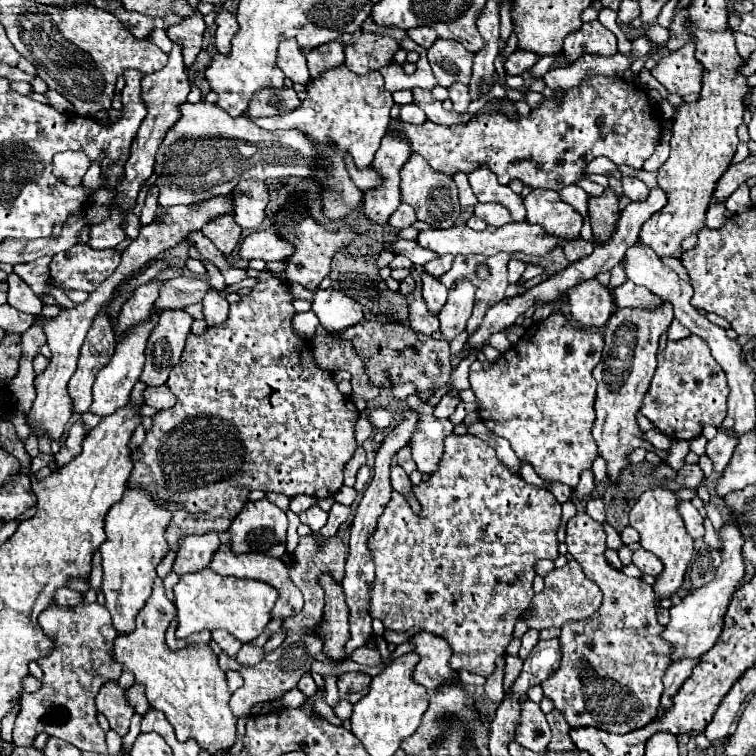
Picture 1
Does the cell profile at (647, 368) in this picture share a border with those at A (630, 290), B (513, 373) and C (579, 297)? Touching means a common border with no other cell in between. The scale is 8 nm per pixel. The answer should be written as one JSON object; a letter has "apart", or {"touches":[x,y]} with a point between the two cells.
{"A":{"touches":[642,307]},"B":{"touches":[596,394]},"C":{"touches":[606,321]}}

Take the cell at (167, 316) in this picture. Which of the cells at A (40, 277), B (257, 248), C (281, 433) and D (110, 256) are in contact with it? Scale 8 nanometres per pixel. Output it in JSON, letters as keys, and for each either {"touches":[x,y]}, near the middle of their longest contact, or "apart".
{"A":"apart","B":"apart","C":{"touches":[179,358]},"D":"apart"}

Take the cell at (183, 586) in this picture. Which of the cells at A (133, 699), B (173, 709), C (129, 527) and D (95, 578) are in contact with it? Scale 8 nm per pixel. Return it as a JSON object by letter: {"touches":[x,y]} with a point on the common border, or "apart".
{"A":"apart","B":{"touches":[176,609]},"C":"apart","D":"apart"}

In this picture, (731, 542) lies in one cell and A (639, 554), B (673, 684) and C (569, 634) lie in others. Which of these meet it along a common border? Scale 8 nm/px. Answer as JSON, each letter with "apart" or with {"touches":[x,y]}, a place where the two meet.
{"A":"apart","B":{"touches":[683,659]},"C":{"touches":[668,643]}}

